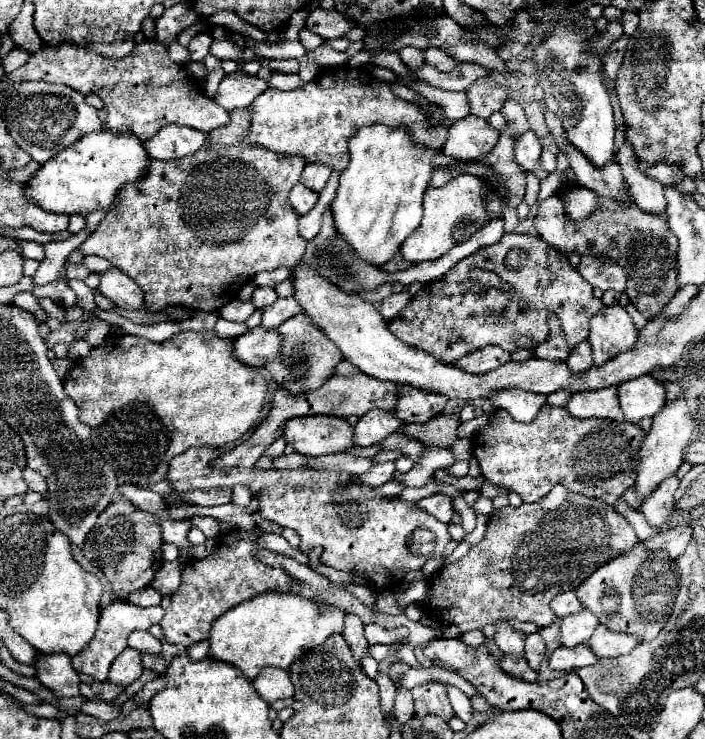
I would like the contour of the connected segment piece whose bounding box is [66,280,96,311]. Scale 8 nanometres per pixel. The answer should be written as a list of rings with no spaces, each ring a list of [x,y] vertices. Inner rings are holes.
[[[66,280],[67,284],[77,294],[77,305],[85,311],[91,311],[96,308],[95,289],[89,288],[82,280]]]

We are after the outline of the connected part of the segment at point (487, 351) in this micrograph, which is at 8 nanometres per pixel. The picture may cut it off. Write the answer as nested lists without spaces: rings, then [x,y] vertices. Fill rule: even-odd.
[[[483,347],[479,351],[467,353],[463,359],[455,361],[455,367],[463,367],[463,371],[471,371],[473,375],[483,375],[487,371],[495,371],[511,357],[501,347]]]

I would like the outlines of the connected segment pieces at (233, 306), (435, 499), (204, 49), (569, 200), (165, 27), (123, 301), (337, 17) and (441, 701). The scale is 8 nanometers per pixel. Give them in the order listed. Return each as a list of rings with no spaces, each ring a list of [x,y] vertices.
[[[233,299],[231,303],[227,303],[227,305],[219,311],[219,315],[221,315],[223,319],[229,319],[229,321],[247,321],[253,311],[255,311],[253,303],[241,301],[241,299]]]
[[[437,493],[437,495],[431,495],[431,497],[425,497],[421,501],[417,501],[417,505],[431,513],[435,519],[443,521],[443,523],[449,523],[451,521],[451,515],[453,515],[453,507],[451,507],[451,499],[443,493]]]
[[[203,31],[203,33],[197,33],[191,41],[189,41],[189,45],[187,45],[187,49],[189,49],[189,59],[191,61],[203,61],[205,57],[207,57],[207,53],[209,53],[209,45],[213,43],[213,37],[207,33],[207,31]]]
[[[585,187],[569,189],[569,197],[565,197],[565,213],[571,219],[583,219],[597,209],[597,195]]]
[[[187,3],[175,5],[175,7],[167,7],[163,11],[163,15],[155,21],[157,27],[157,41],[161,43],[169,43],[173,41],[185,27],[193,25],[199,19],[197,11],[191,9]]]
[[[117,267],[101,273],[99,281],[101,281],[99,293],[111,299],[117,307],[123,307],[123,309],[141,309],[143,307],[143,291],[133,283],[133,279],[129,279]]]
[[[317,7],[309,13],[307,27],[313,33],[321,35],[323,39],[335,39],[335,37],[345,37],[347,31],[355,27],[355,21],[343,17],[339,11],[327,11],[323,7]]]
[[[423,683],[413,687],[411,693],[415,699],[415,715],[423,717],[427,713],[433,713],[445,721],[453,715],[453,709],[447,697],[447,687],[443,683]]]

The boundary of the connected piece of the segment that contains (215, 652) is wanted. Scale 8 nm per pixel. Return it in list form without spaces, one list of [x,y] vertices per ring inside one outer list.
[[[265,591],[263,595],[255,595],[255,599],[247,599],[247,603],[239,603],[239,607],[231,607],[231,611],[215,619],[209,633],[209,657],[235,665],[247,679],[255,679],[265,665],[289,669],[301,653],[323,645],[333,633],[341,633],[343,617],[343,609],[337,605],[317,605],[315,597]]]

